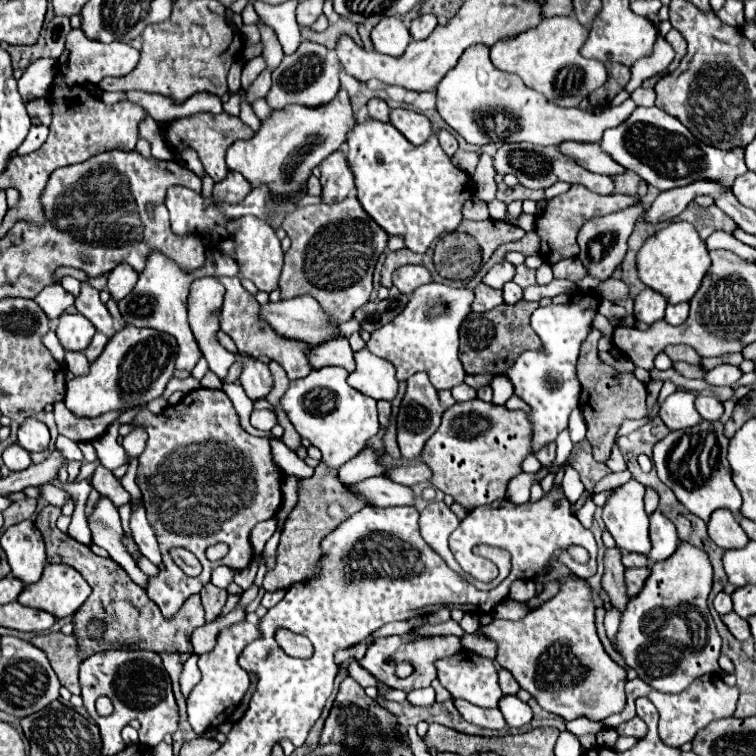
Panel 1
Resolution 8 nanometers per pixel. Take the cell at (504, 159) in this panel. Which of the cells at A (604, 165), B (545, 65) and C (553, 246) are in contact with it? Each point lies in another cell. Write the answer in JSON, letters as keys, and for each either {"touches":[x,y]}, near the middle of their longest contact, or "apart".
{"A":{"touches":[579,163]},"B":"apart","C":{"touches":[590,189]}}

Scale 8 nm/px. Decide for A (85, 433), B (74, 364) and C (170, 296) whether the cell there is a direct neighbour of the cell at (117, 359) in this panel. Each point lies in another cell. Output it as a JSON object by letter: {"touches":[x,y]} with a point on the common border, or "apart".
{"A":{"touches":[85,416]},"B":{"touches":[87,374]},"C":{"touches":[162,332]}}

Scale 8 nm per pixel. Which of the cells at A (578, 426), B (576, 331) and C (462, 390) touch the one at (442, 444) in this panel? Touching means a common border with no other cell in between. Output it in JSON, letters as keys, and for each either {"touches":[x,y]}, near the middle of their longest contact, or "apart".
{"A":"apart","B":{"touches":[531,432]},"C":{"touches":[466,400]}}

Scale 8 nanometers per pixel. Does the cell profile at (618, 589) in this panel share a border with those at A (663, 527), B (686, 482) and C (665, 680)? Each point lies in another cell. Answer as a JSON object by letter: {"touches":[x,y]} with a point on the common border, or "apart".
{"A":"apart","B":"apart","C":{"touches":[626,605]}}

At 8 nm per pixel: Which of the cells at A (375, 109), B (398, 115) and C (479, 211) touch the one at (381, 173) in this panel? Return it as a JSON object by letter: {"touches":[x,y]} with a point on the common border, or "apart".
{"A":{"touches":[378,120]},"B":{"touches":[407,139]},"C":{"touches":[463,205]}}

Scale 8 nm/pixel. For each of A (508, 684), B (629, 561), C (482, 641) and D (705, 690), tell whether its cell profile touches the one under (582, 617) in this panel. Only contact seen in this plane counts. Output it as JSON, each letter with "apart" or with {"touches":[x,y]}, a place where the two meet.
{"A":{"touches":[513,676]},"B":"apart","C":{"touches":[491,639]},"D":{"touches":[625,702]}}

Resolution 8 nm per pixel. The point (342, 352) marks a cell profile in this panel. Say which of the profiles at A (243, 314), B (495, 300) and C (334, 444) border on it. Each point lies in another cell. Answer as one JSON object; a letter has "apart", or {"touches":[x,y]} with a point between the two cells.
{"A":{"touches":[310,358]},"B":"apart","C":{"touches":[333,365]}}

